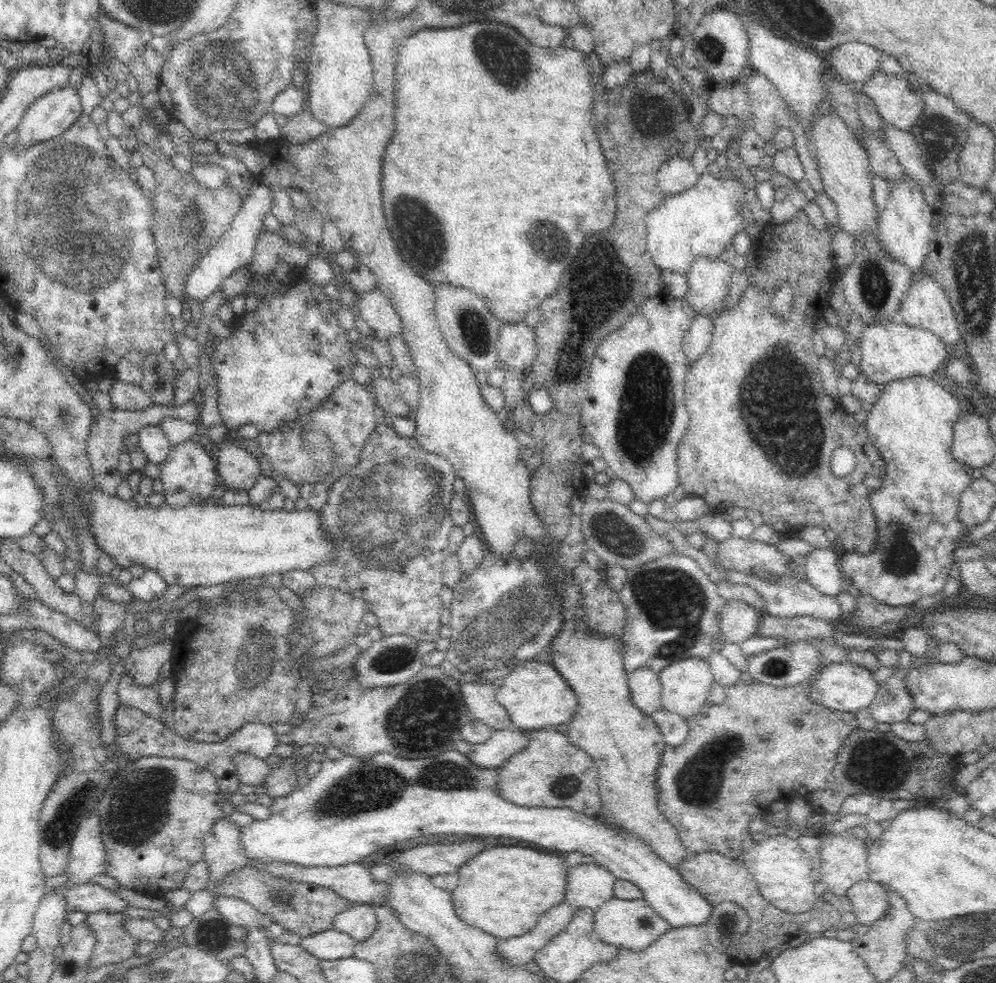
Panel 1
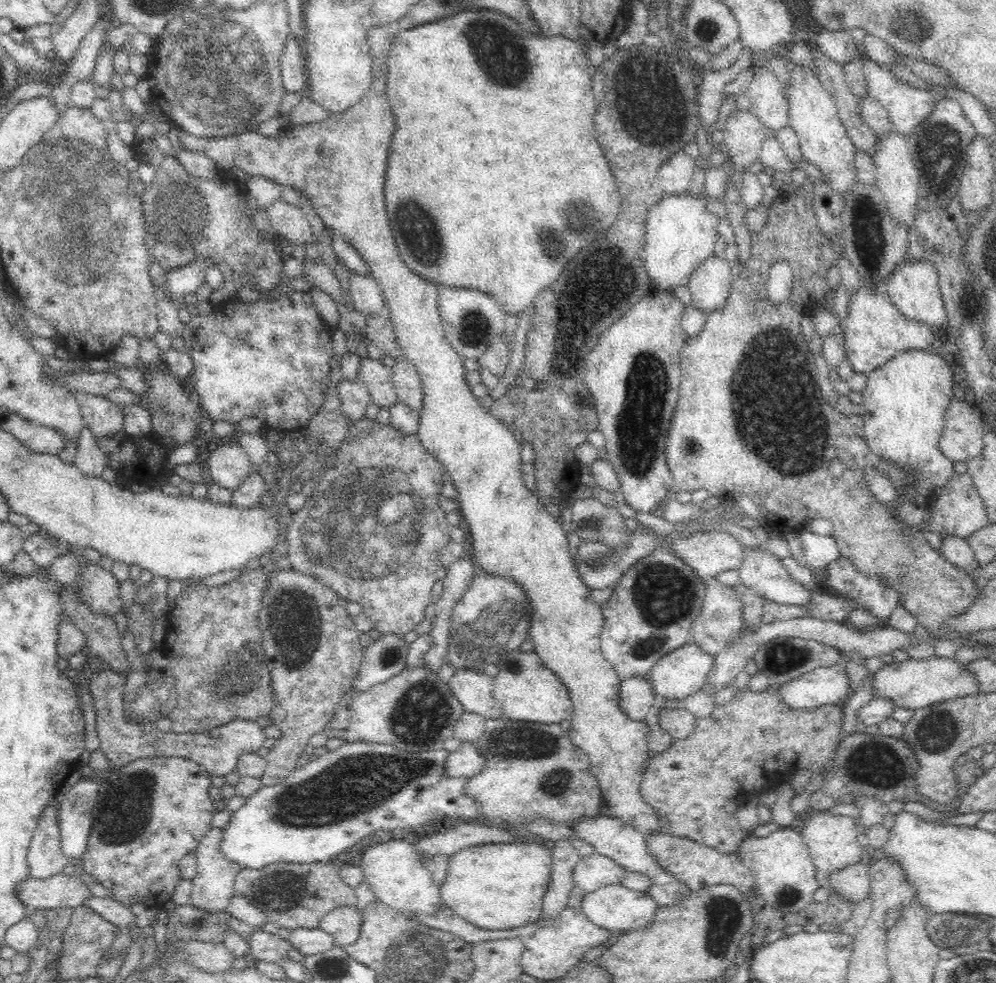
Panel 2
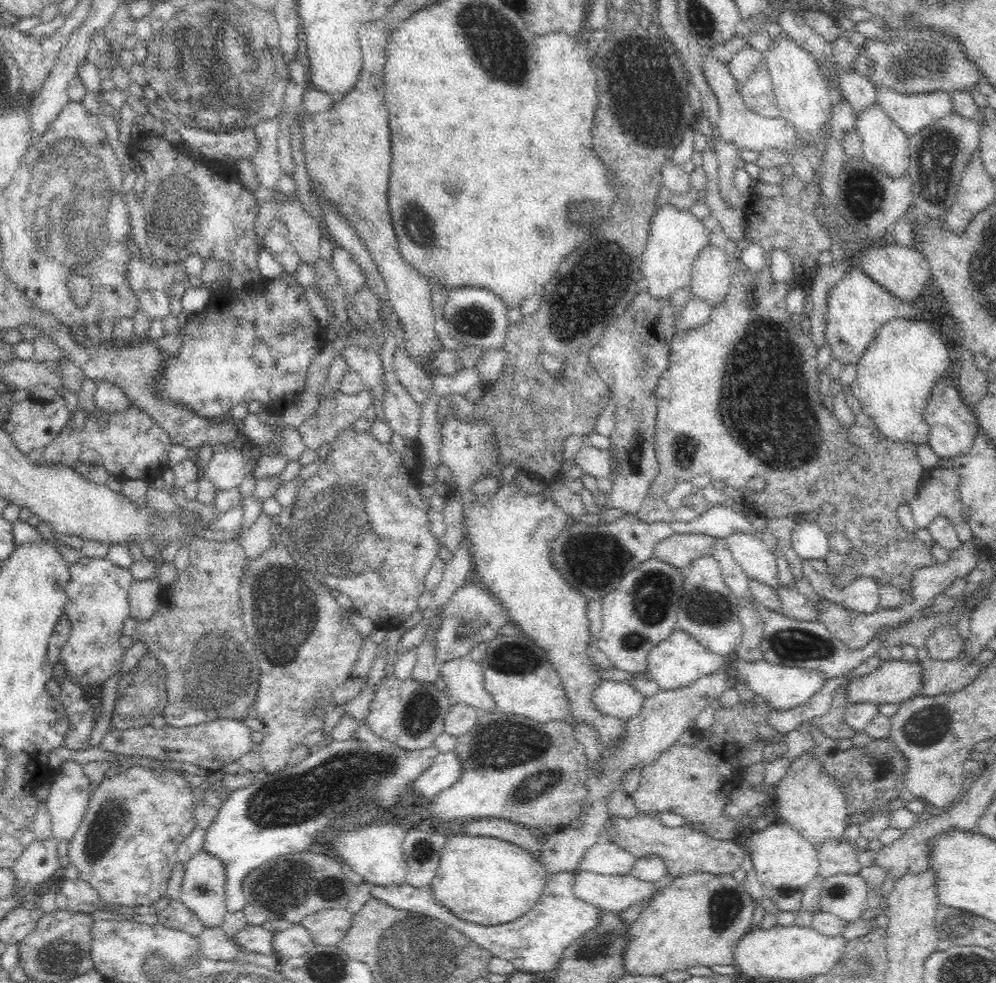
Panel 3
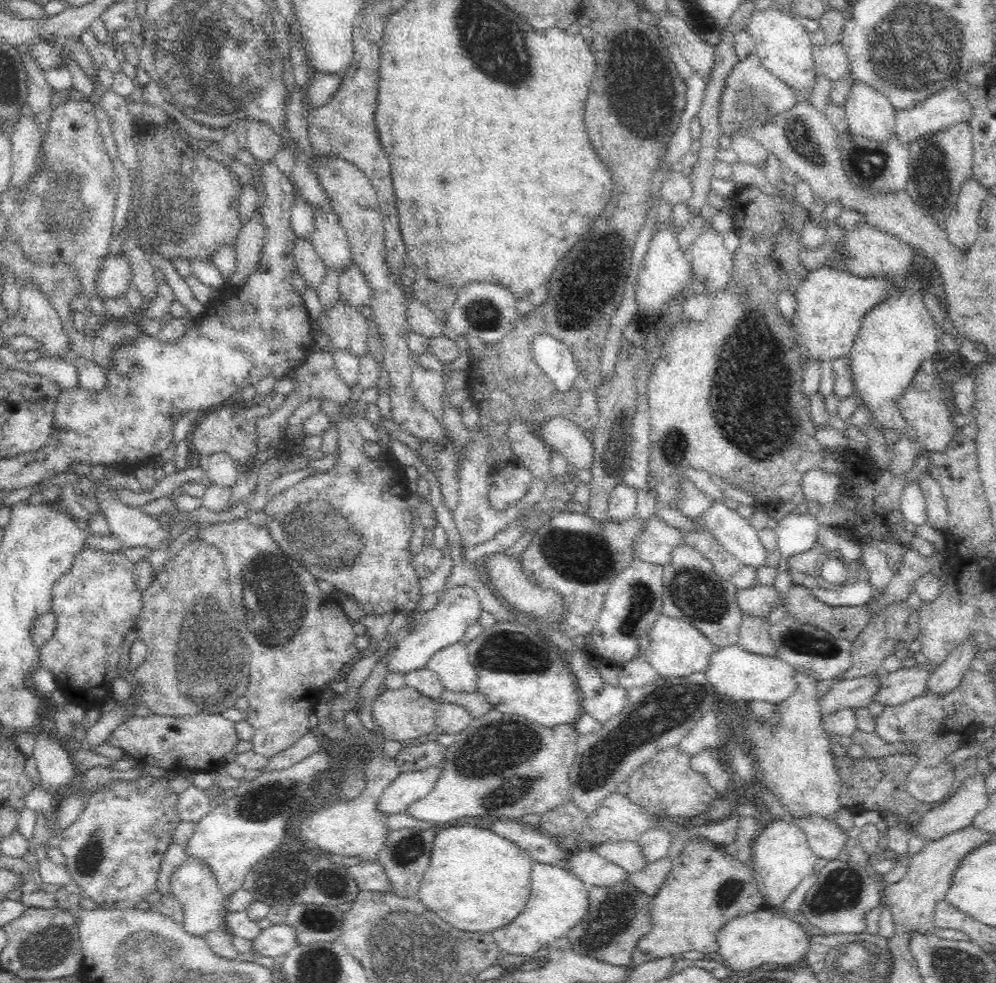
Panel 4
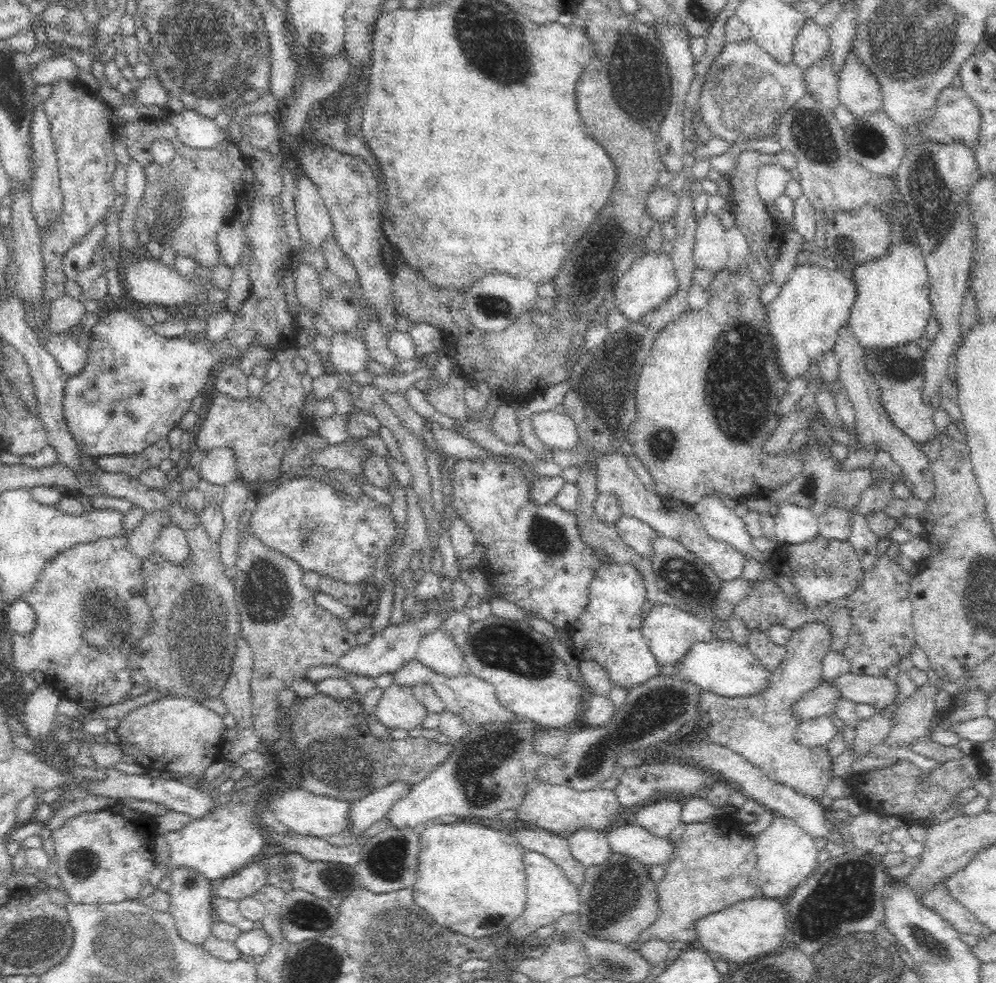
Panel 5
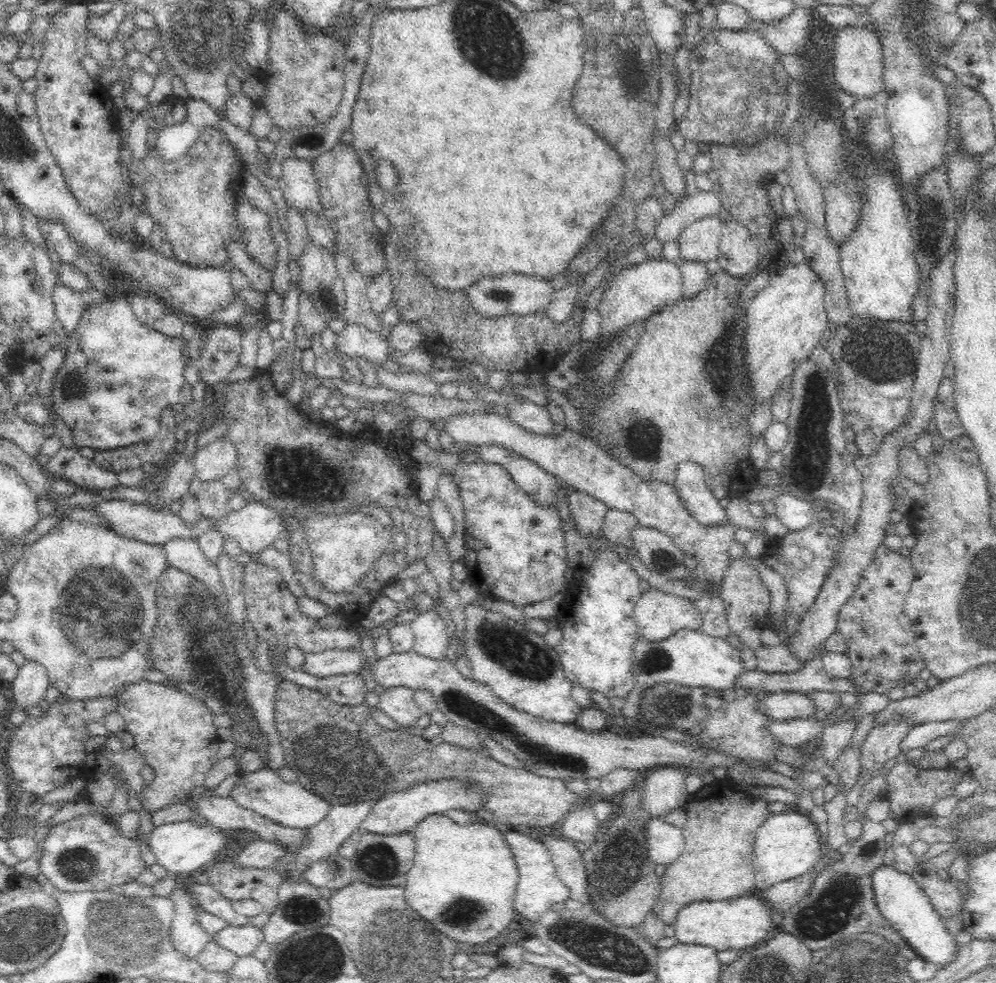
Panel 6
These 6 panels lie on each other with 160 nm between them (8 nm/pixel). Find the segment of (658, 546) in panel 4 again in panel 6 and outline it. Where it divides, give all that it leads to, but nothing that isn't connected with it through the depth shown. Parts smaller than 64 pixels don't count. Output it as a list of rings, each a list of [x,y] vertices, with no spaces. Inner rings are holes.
[[[609,509],[601,533],[618,547],[633,548],[633,530],[636,527],[639,527],[639,522],[634,515]]]

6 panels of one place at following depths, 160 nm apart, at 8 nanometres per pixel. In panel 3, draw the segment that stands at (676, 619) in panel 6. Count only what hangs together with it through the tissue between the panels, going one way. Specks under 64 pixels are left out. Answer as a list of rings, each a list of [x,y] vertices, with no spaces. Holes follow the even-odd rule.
[[[678,629],[669,639],[654,647],[648,657],[647,672],[656,681],[660,691],[689,687],[701,676],[718,670],[724,663],[724,657],[704,648],[693,636]]]

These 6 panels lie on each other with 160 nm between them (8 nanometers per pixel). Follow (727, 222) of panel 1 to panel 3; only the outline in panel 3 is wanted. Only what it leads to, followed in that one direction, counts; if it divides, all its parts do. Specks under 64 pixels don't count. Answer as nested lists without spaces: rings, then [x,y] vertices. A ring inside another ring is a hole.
[[[669,201],[662,204],[652,215],[641,256],[640,270],[646,291],[656,299],[670,299],[676,290],[688,289],[693,264],[704,247],[710,245],[710,235],[703,221],[690,210],[680,209]]]

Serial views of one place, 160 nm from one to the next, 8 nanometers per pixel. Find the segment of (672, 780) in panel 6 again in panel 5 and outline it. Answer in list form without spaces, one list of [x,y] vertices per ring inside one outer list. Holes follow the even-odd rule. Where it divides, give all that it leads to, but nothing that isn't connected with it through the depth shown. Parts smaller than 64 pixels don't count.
[[[672,798],[658,800],[634,811],[635,823],[659,840],[666,840],[681,822],[682,807]]]

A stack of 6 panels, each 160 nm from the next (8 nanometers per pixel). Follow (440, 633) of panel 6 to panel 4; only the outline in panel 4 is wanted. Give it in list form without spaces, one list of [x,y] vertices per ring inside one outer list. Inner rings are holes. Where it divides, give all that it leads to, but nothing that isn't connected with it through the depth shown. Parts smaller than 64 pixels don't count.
[[[456,643],[443,648],[426,665],[437,674],[443,689],[456,693],[478,691],[477,667],[470,662],[467,647],[463,644]]]

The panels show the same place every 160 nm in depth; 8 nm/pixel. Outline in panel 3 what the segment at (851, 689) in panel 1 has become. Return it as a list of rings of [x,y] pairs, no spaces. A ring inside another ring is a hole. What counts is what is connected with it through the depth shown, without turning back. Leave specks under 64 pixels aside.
[[[740,659],[729,664],[729,672],[736,683],[746,682],[755,694],[760,694],[765,702],[771,704],[776,711],[790,710],[806,704],[815,694],[818,694],[826,681],[830,680],[825,672],[817,668],[784,667],[770,664],[764,660],[757,663],[746,663]]]

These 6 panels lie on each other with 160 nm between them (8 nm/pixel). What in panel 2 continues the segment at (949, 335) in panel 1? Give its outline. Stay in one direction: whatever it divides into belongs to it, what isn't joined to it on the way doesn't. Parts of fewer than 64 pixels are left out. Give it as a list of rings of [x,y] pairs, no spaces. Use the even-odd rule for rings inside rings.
[[[908,260],[902,264],[886,284],[887,295],[894,307],[907,320],[926,324],[929,328],[943,329],[950,333],[950,321],[941,296],[938,271],[931,262]]]

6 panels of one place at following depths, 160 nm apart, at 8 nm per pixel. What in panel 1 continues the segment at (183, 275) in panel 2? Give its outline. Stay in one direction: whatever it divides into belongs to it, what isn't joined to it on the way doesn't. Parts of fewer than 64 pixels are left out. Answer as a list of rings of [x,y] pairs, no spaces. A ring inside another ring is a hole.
[[[255,181],[249,190],[248,197],[243,200],[239,211],[235,214],[231,229],[218,239],[218,242],[202,257],[202,260],[190,272],[190,276],[186,278],[186,293],[190,300],[201,304],[211,294],[221,290],[225,280],[252,262],[258,235],[260,230],[264,230],[262,219],[270,215],[271,203],[270,187]]]

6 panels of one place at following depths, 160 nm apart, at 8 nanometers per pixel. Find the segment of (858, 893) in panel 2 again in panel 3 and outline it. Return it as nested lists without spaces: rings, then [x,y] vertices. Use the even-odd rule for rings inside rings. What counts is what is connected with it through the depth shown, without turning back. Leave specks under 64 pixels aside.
[[[826,842],[818,851],[818,875],[823,880],[838,875],[859,875],[863,869],[858,863],[857,849],[853,842]]]

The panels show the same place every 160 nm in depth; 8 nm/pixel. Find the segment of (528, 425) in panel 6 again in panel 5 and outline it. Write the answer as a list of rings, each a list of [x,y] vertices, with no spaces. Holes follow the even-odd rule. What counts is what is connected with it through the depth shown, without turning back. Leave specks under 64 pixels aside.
[[[561,409],[534,413],[531,419],[536,438],[548,449],[573,451],[580,440],[580,427]]]

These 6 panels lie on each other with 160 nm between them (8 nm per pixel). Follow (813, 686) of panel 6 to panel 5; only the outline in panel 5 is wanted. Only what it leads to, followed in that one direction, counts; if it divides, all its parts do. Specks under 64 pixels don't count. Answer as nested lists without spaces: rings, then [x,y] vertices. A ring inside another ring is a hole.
[[[848,673],[835,678],[833,683],[842,692],[844,699],[856,704],[870,704],[877,710],[894,703],[900,692],[898,683],[887,674],[866,676]]]

